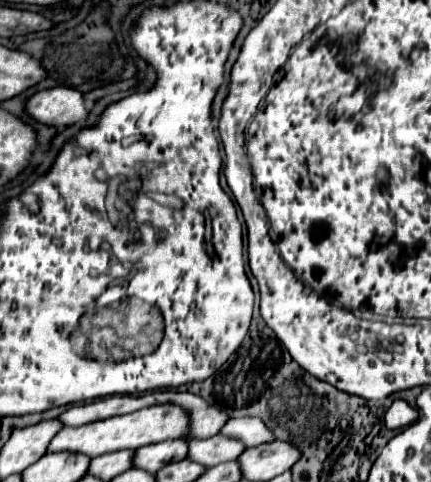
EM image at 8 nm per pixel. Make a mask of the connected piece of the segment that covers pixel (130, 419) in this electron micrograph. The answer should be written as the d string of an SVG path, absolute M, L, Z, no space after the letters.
M165 403L165 405L153 405L141 411L133 411L119 417L109 417L103 421L87 423L83 427L63 427L49 443L47 451L71 451L71 453L83 453L87 457L99 457L105 453L121 451L121 449L137 449L151 443L161 443L167 439L179 439L187 435L187 415L179 405Z

